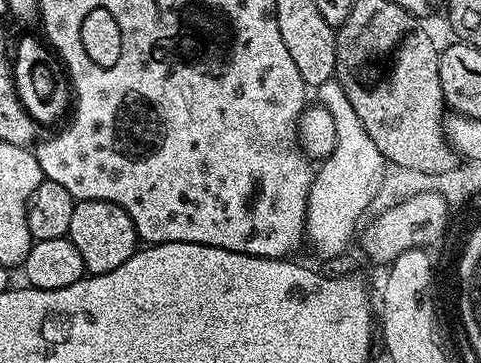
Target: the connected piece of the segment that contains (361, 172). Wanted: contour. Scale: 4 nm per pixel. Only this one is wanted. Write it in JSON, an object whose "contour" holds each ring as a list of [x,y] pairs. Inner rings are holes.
{"contour":[[[334,81],[324,82],[319,87],[320,105],[331,112],[331,121],[335,124],[335,148],[323,159],[319,169],[313,175],[313,183],[307,196],[307,212],[305,213],[305,232],[308,242],[313,244],[313,250],[321,258],[337,258],[349,246],[349,240],[358,233],[357,221],[365,214],[365,209],[377,198],[381,185],[385,182],[385,157],[375,148],[371,136],[367,136],[367,128],[363,128],[363,120],[355,116],[355,108],[351,108],[351,100],[347,100],[347,92]]]}

